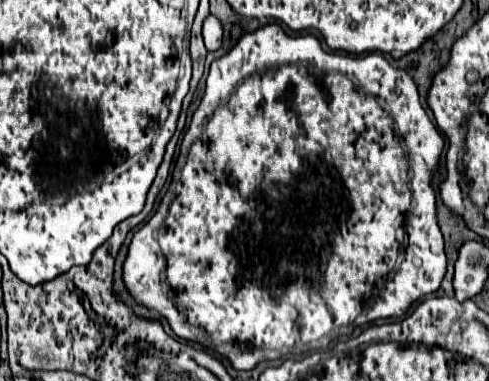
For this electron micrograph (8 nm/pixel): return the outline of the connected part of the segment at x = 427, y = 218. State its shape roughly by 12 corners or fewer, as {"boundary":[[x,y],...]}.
{"boundary":[[384,56],[210,66],[138,304],[326,348],[446,276],[444,138]]}

